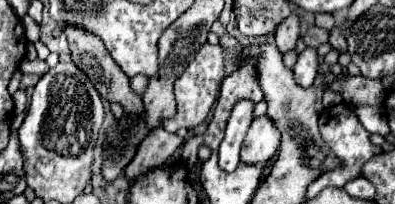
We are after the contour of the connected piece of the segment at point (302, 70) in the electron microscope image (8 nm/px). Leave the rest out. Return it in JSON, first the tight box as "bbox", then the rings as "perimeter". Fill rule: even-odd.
{"bbox":[294,48,318,88],"perimeter":[[[306,48],[298,56],[298,62],[294,66],[294,80],[300,86],[308,88],[308,86],[312,86],[316,74],[318,74],[318,54],[316,54],[316,48]]]}

